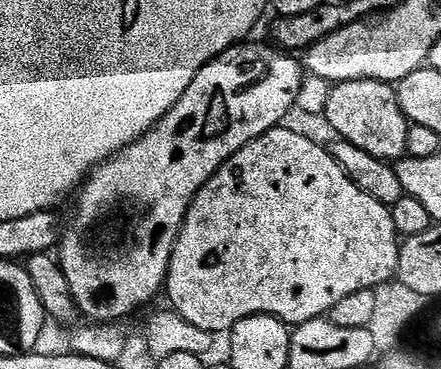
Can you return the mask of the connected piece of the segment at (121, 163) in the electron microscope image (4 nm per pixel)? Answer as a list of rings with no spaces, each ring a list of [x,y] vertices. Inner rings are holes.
[[[242,42],[234,44],[228,48],[223,54],[216,56],[211,62],[207,62],[207,66],[203,66],[203,70],[199,70],[199,74],[195,74],[195,78],[191,82],[191,86],[187,86],[187,90],[179,98],[179,102],[175,102],[175,106],[169,113],[160,120],[144,136],[138,138],[134,144],[128,144],[122,152],[116,152],[109,160],[103,161],[97,165],[88,176],[85,177],[80,185],[77,196],[77,209],[73,212],[73,221],[69,224],[69,229],[64,229],[63,235],[59,240],[59,259],[61,262],[61,270],[67,278],[67,286],[69,293],[73,296],[73,301],[77,303],[77,311],[82,317],[86,316],[86,321],[92,322],[97,326],[113,326],[117,320],[125,320],[132,312],[137,312],[140,308],[145,308],[158,295],[162,295],[165,287],[165,279],[167,278],[167,270],[173,247],[179,234],[181,226],[185,221],[187,210],[191,206],[191,202],[199,194],[201,187],[213,177],[231,157],[239,151],[243,146],[247,146],[255,138],[259,138],[263,134],[267,134],[271,129],[278,127],[282,123],[281,120],[290,111],[294,111],[297,95],[299,94],[299,86],[303,79],[303,64],[296,55],[281,51],[280,48],[272,43],[266,44],[249,44],[250,42]]]

